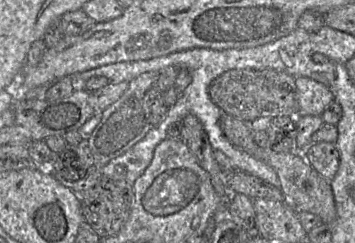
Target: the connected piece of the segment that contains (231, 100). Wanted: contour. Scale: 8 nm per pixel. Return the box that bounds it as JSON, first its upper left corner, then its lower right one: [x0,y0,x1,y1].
[209,69,297,122]

